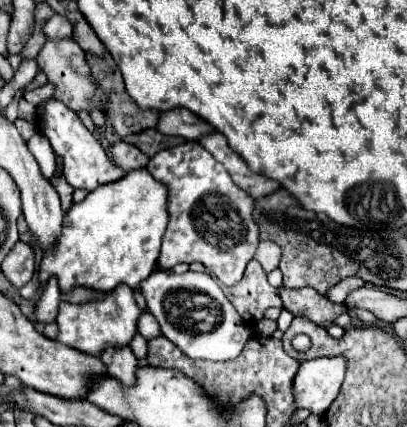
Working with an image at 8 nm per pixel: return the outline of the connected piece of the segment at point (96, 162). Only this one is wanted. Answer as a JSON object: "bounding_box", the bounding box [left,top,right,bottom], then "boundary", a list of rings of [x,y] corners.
{"bounding_box":[42,99,126,191],"boundary":[[[50,99],[44,103],[42,133],[50,141],[54,153],[64,159],[64,177],[74,189],[94,191],[96,187],[114,183],[126,175],[126,171],[122,167],[118,167],[114,161],[108,159],[106,151],[98,143],[98,139],[82,125],[78,115],[74,111],[70,111],[64,103],[58,103],[56,99]]]}

